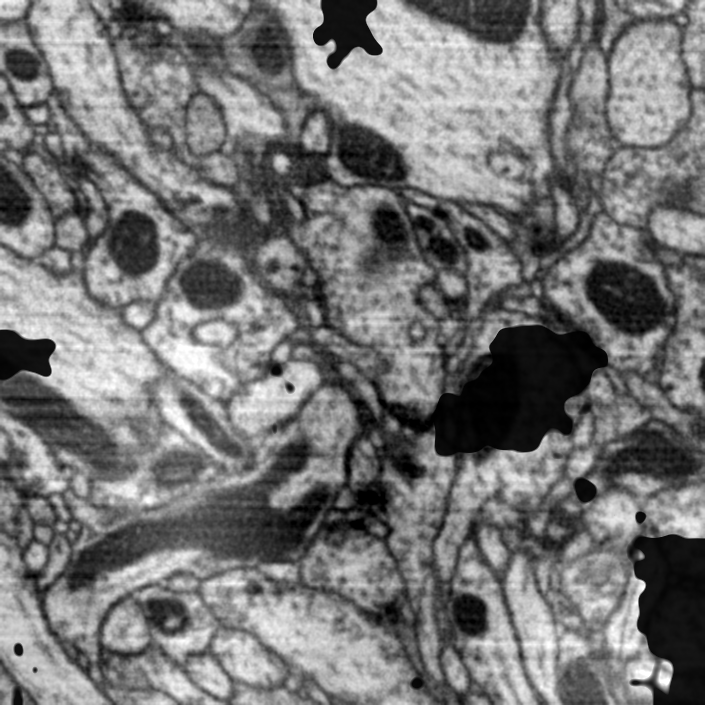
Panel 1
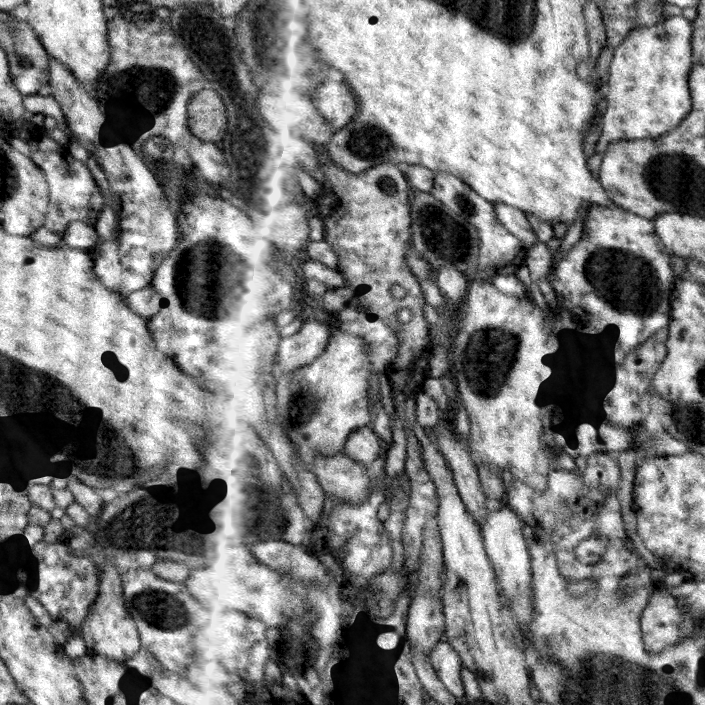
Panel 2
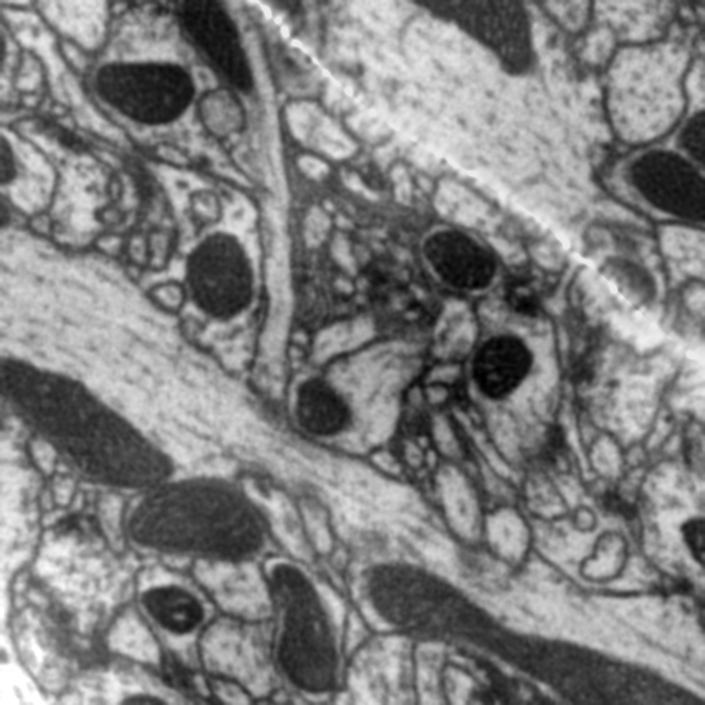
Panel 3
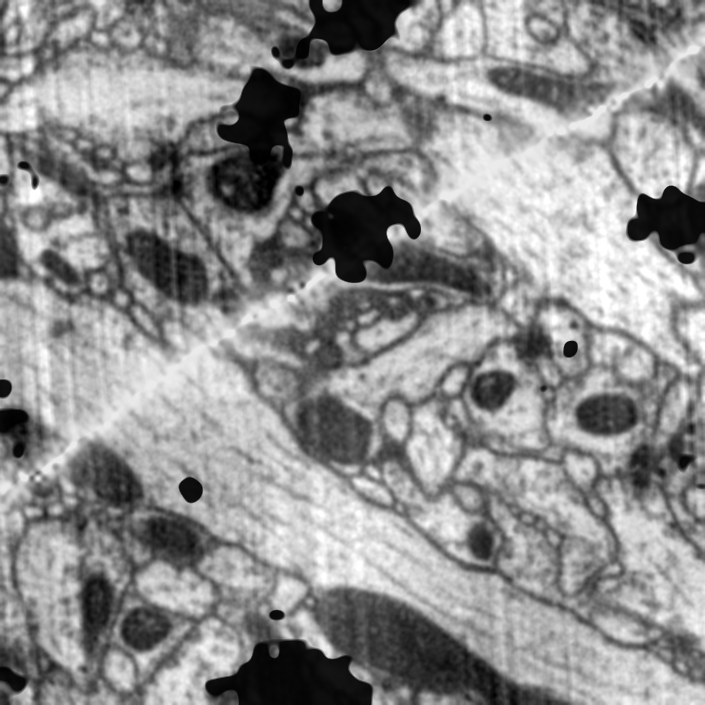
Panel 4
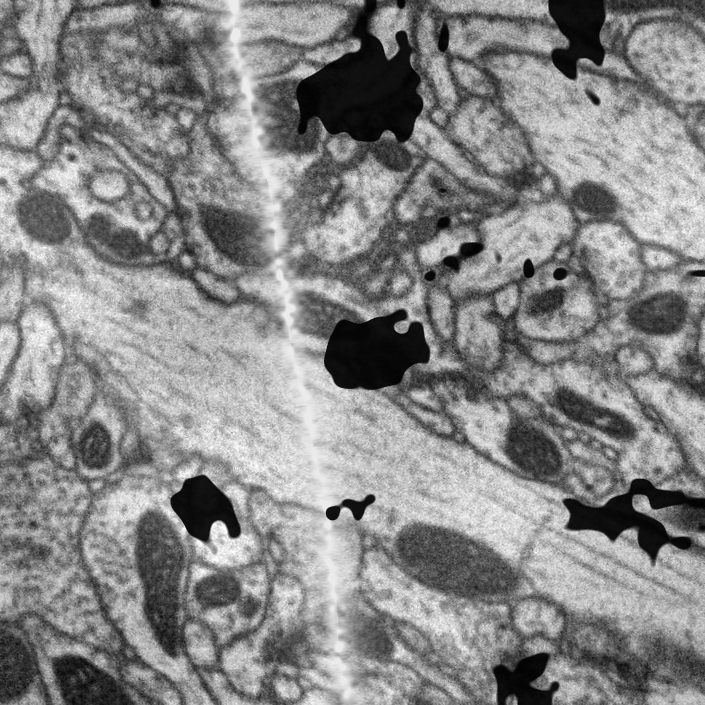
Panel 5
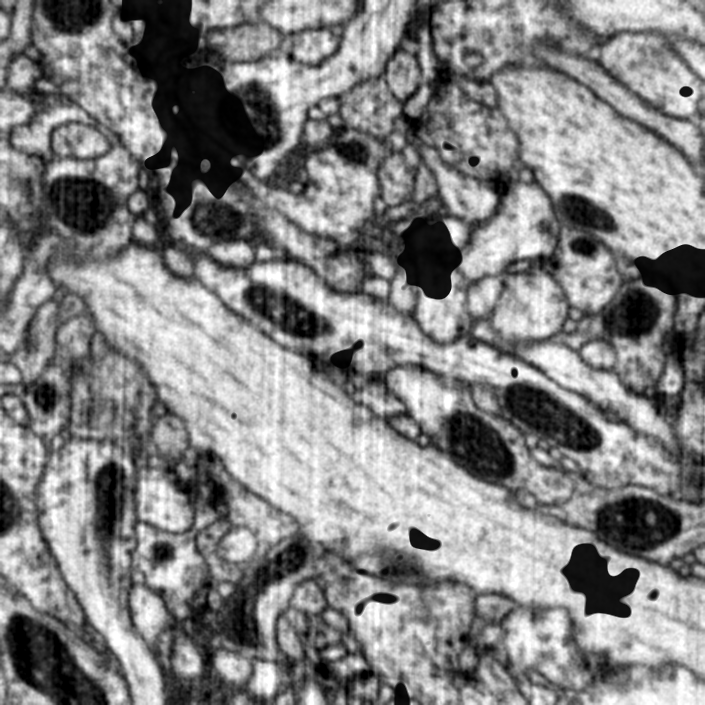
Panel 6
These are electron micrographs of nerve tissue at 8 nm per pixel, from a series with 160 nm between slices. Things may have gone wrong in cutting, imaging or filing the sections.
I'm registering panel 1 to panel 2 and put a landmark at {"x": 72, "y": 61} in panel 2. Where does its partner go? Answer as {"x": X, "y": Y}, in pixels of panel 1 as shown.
{"x": 72, "y": 72}

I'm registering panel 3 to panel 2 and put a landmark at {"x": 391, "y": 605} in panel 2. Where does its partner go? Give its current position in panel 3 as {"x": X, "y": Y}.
{"x": 398, "y": 622}

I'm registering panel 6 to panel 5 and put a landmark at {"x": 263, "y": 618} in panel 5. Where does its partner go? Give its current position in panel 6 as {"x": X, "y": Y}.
{"x": 207, "y": 584}

